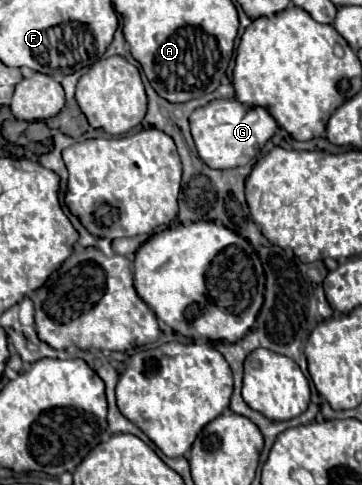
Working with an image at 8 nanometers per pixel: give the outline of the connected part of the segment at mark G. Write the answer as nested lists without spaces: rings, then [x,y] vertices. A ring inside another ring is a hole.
[[[214,99],[208,105],[198,107],[190,115],[190,129],[192,129],[198,155],[208,167],[232,169],[232,167],[246,165],[250,159],[254,159],[260,153],[260,149],[266,145],[266,141],[272,139],[272,135],[278,129],[278,123],[264,107],[246,109],[236,99],[232,101]]]

